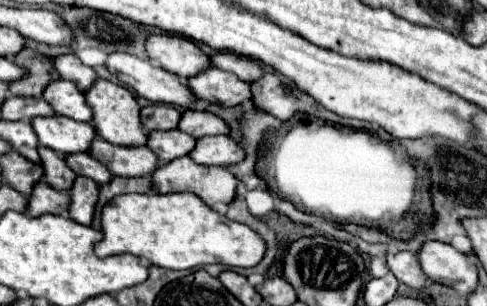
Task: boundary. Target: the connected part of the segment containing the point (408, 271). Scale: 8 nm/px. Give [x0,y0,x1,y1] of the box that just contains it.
[386,252,426,290]

